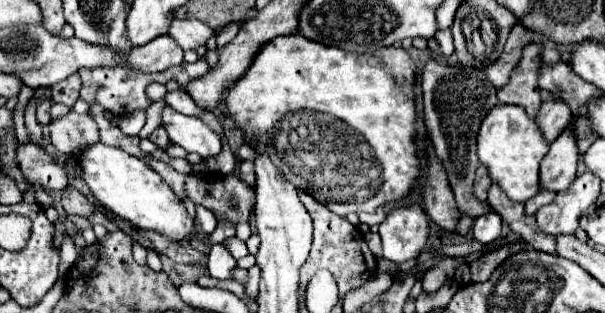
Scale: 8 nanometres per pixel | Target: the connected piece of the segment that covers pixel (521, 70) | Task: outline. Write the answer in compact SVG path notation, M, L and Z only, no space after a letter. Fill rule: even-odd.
M528 45L522 61L512 71L512 77L504 89L498 91L498 101L504 105L520 105L530 117L536 117L542 99L538 97L538 65L542 57L542 45Z

